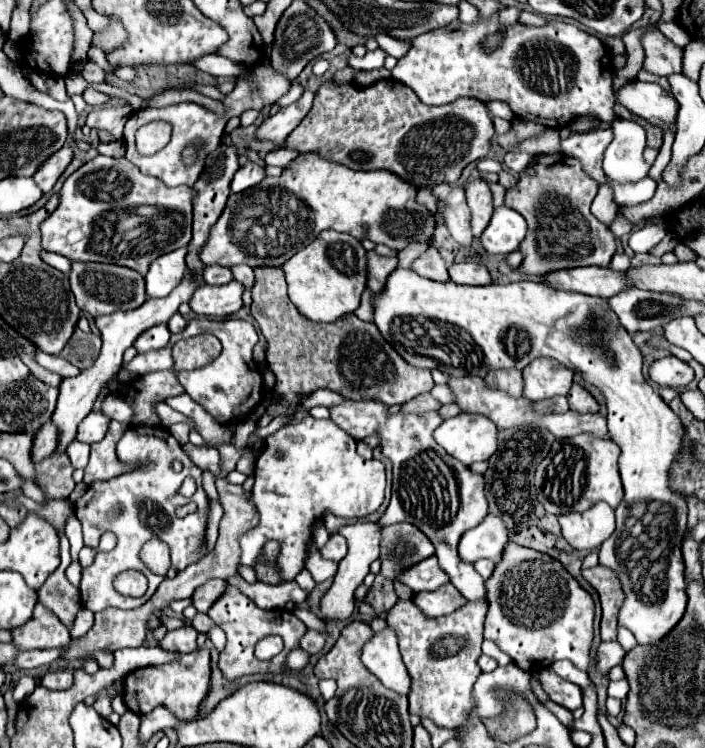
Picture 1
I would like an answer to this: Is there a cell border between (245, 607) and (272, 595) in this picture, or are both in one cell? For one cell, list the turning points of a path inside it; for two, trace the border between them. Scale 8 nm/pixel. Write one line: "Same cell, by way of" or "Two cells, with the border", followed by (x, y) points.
Two cells, with the border (227, 583), (239, 588), (242, 594), (254, 600), (264, 610), (286, 607)

